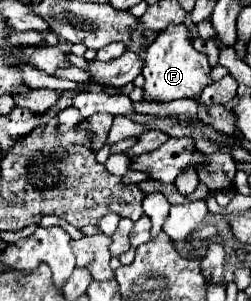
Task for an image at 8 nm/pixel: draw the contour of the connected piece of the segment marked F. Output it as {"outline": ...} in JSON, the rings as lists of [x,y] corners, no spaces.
{"outline":[[[169,25],[169,29],[163,29],[157,35],[157,41],[153,41],[153,45],[149,45],[149,49],[145,51],[145,65],[143,65],[143,77],[145,77],[145,85],[143,85],[143,99],[145,101],[175,101],[175,99],[197,99],[201,95],[201,91],[211,85],[211,65],[209,59],[205,57],[205,53],[199,53],[193,49],[191,41],[189,41],[189,29],[185,25]]]}

